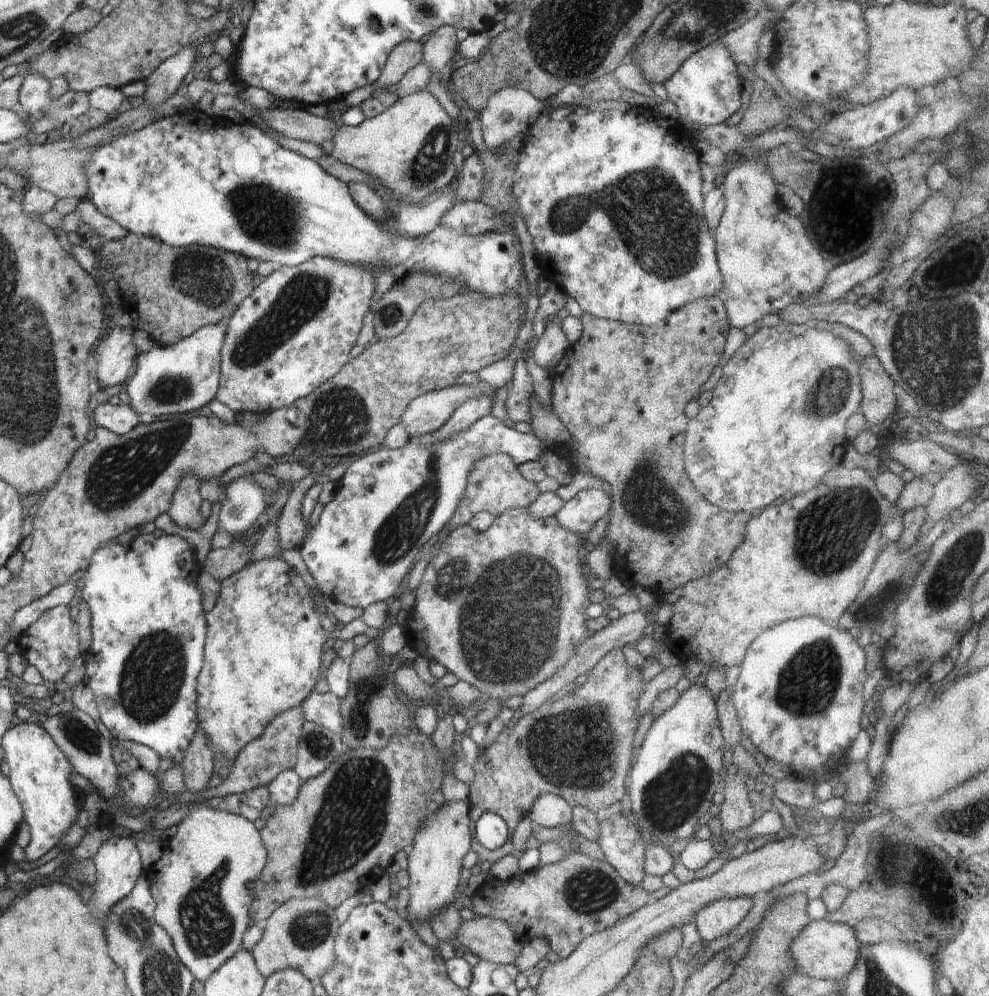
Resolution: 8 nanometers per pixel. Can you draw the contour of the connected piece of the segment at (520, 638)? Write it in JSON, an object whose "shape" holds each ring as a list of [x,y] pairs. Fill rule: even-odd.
{"shape":[[[528,507],[512,508],[512,510],[502,512],[500,516],[494,516],[494,522],[488,530],[476,532],[469,524],[460,526],[452,530],[438,550],[438,554],[429,560],[424,572],[424,578],[418,588],[416,588],[416,603],[410,610],[410,616],[406,618],[406,624],[402,626],[405,642],[415,650],[419,656],[428,658],[430,661],[438,662],[458,678],[458,681],[465,681],[480,693],[486,694],[488,700],[502,701],[514,696],[524,696],[537,688],[545,681],[552,679],[552,676],[566,665],[570,658],[574,657],[577,649],[591,638],[591,634],[586,628],[589,620],[586,616],[586,608],[592,603],[589,600],[592,590],[588,588],[588,577],[585,566],[581,564],[578,557],[578,548],[584,539],[574,532],[568,532],[560,526],[555,516],[543,518],[532,518]]]}

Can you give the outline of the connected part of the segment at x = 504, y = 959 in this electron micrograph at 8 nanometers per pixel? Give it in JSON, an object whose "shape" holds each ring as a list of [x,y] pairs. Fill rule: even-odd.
{"shape":[[[489,917],[464,921],[455,938],[476,957],[495,964],[514,965],[524,946],[504,920]]]}

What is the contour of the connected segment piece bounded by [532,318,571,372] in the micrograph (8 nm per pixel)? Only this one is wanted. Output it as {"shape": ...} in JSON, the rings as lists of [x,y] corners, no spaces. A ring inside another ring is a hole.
{"shape":[[[551,318],[539,338],[533,341],[533,358],[540,367],[544,367],[549,372],[570,346],[566,334],[562,332],[561,320]]]}

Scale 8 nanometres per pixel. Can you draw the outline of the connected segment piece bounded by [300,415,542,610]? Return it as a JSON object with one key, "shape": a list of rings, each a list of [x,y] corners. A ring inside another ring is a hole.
{"shape":[[[492,415],[479,418],[464,432],[458,432],[446,442],[438,444],[412,444],[407,442],[402,448],[382,448],[365,454],[346,469],[344,478],[334,498],[324,505],[318,522],[308,525],[306,538],[301,542],[300,554],[312,578],[320,590],[332,590],[328,598],[338,596],[344,600],[348,596],[347,606],[371,606],[385,602],[398,592],[400,582],[429,548],[439,532],[452,520],[454,510],[458,508],[464,496],[470,472],[474,462],[494,452],[509,454],[520,465],[538,461],[542,442],[533,433],[520,433],[503,424],[501,419]]]}

